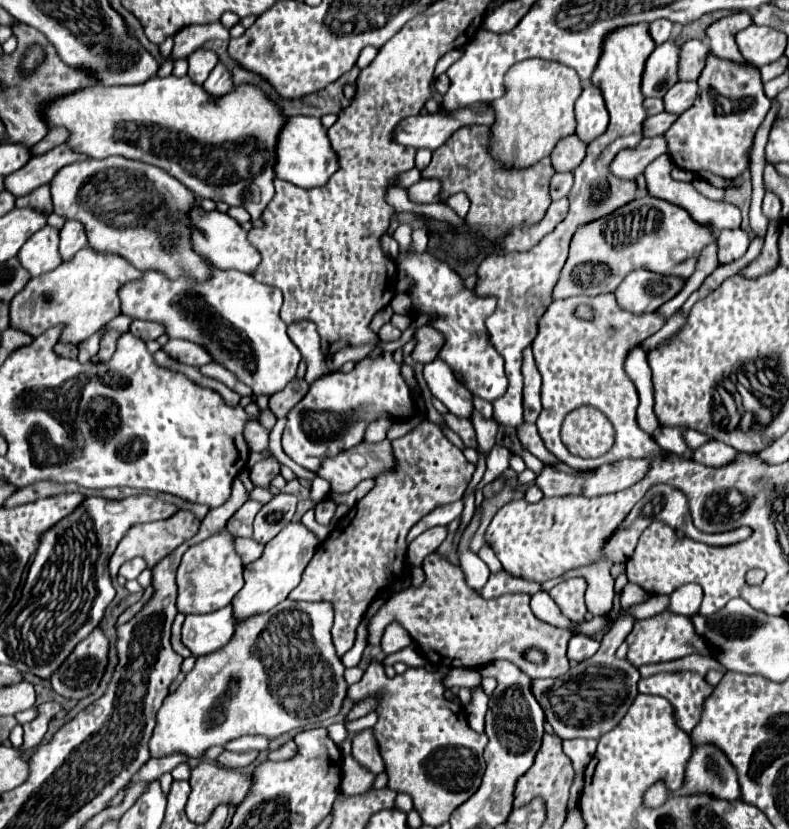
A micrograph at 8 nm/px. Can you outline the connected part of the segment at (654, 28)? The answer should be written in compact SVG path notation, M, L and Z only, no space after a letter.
M659 19L659 21L653 21L649 25L649 31L651 31L651 37L657 45L665 43L671 39L671 29L673 29L673 23L669 23L667 19Z

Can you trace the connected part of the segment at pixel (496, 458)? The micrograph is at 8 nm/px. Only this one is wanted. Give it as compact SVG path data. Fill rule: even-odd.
M497 444L493 447L487 458L485 474L482 481L476 487L476 491L492 482L509 467L509 456L510 451L507 448Z

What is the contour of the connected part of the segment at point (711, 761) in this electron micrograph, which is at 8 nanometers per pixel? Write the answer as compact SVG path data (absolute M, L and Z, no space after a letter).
M693 747L693 757L687 765L685 787L679 793L709 793L721 799L737 799L739 783L733 765L715 747Z

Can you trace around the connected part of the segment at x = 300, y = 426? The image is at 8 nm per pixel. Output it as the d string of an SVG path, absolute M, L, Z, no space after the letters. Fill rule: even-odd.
M381 353L375 361L367 359L349 373L335 371L317 379L309 387L307 395L287 415L283 451L297 465L317 471L321 467L321 459L355 447L363 439L365 425L381 413L389 413L394 421L408 420L416 415L411 390L403 381L399 365L393 361L391 353Z

